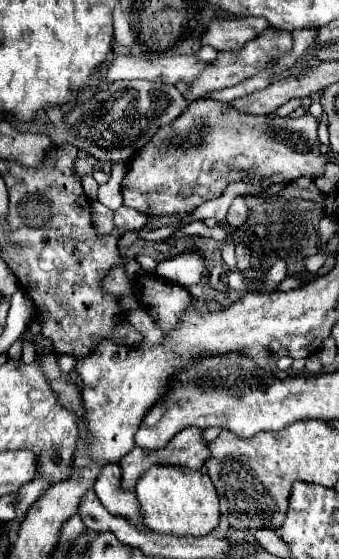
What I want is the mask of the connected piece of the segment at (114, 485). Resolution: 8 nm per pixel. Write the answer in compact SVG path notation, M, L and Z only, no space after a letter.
M106 464L106 468L102 468L102 474L94 484L94 492L110 514L122 516L130 520L132 526L148 530L146 524L142 524L142 516L138 516L140 508L138 500L134 500L134 490L122 488L122 470L118 464Z

